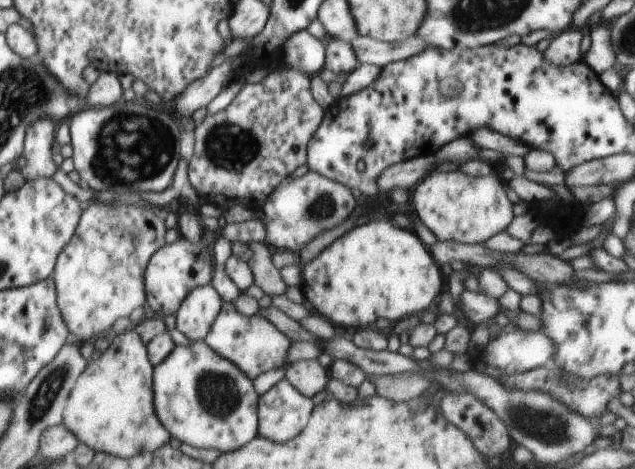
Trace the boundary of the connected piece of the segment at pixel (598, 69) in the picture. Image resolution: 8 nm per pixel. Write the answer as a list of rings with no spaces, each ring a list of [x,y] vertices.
[[[597,23],[596,27],[590,30],[589,36],[591,45],[584,52],[581,61],[587,64],[594,74],[599,75],[603,71],[612,68],[615,65],[614,62],[616,62],[616,56],[614,56],[612,44],[610,44],[610,28]]]

